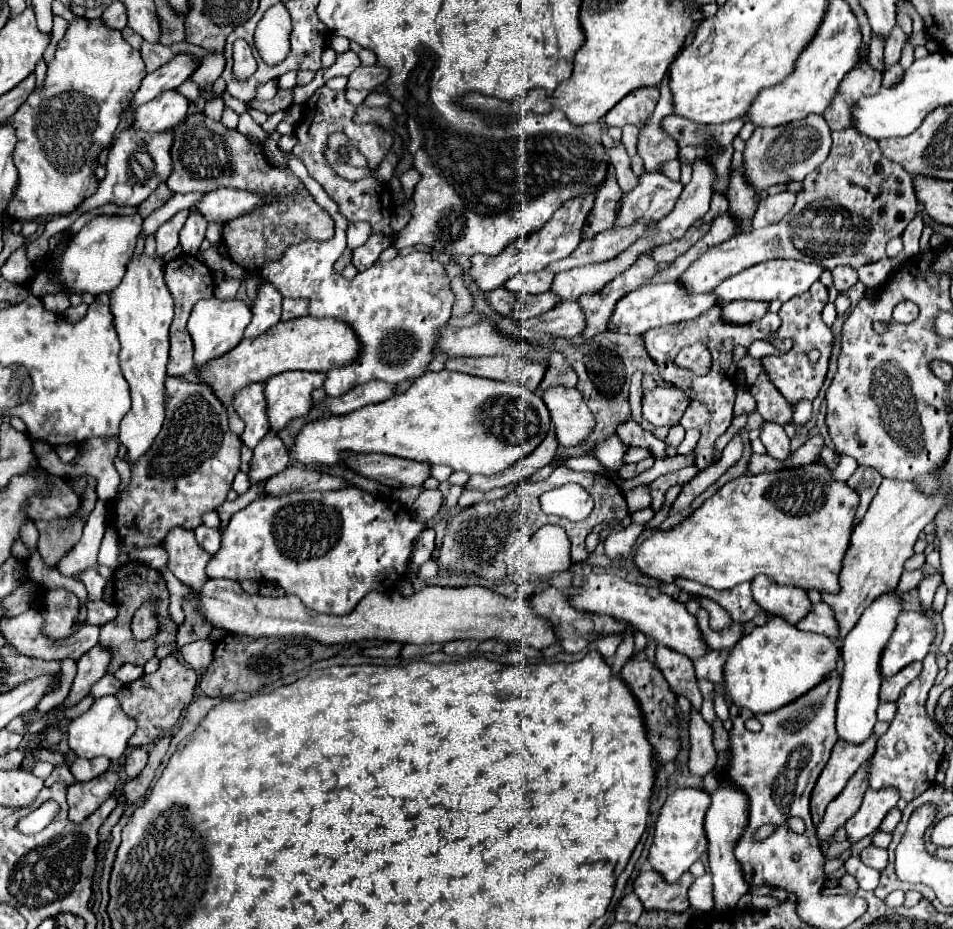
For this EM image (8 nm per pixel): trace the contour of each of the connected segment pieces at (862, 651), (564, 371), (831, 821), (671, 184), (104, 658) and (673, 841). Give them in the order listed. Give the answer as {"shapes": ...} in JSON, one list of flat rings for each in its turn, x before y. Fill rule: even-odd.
{"shapes":[[[898,591,884,593,872,601,872,605,862,613,860,621,856,627,844,637,842,641,842,659,844,659,844,675,842,675,842,687,840,687,840,697,836,705,836,731,838,737,848,741,848,743,860,743,868,739,868,735,874,729,876,723,876,707,880,703,878,691,882,683,882,673,880,673,880,659,882,651,888,645,894,629,896,629,896,619,904,611,904,599]],[[552,351,548,359,548,373,544,375,544,381,540,383,540,391,552,387,552,385,566,385,574,387,576,385,576,373,564,359,560,351]],[[860,767,852,775,852,779,844,787,844,791,828,805,824,819,816,827,816,837,818,837,822,847,826,845,826,841,830,837,834,837,836,829,842,827,852,813,856,813,856,809,862,803,862,797,864,797,866,789,868,789,868,781,864,781,864,767]],[[644,173,636,189,626,193,620,201,620,217,616,227,630,225,634,221,660,221,676,205,684,185,682,181,672,181,664,173]],[[96,645,96,649,88,651,84,657,80,657,76,661,76,665,78,665,78,673,74,677,68,697,62,703,64,707,74,707,80,699,84,699,90,693,90,687,106,675,104,669,108,667,108,653,104,653,104,649,100,649,100,645]],[[688,787,688,789,676,789,664,803,660,817,656,821,656,833,654,843,648,853,648,861,652,867,668,881,680,879,692,863,700,861,702,855,708,851,708,839,704,831,704,815,710,805,710,793]]]}

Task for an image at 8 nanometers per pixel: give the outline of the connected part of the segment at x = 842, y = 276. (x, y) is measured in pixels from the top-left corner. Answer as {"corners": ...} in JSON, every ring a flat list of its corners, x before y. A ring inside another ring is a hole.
{"corners":[[848,267,832,269,832,279,834,279,834,287,838,293,846,293,850,287,854,287,858,283,856,271,848,269]]}

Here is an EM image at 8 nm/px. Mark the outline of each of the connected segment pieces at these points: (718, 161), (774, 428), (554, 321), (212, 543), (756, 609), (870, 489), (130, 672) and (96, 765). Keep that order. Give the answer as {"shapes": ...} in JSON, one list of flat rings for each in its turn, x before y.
{"shapes":[[[668,115,662,121,662,127,678,141,680,145,680,157,686,161,694,161,694,159,706,159,710,161,716,171,718,171,718,179,714,185,714,191,726,193,728,187,728,173,730,173,730,159,732,159,732,139,738,135,738,131,744,127,744,119,732,119,726,121,722,125,698,125,692,119,686,117,678,117,678,115]],[[766,421,760,427,760,441,766,447,766,453,774,459,784,459,790,455,790,439,782,425]],[[564,301,550,309,548,313,528,319,524,323,528,329,538,329,544,333,552,333,558,337,574,337,586,329,586,315,578,301]],[[200,525,194,529,196,533,196,541,200,543,200,547,208,553,216,553,216,549,220,547,220,531,216,529,210,529,206,525]],[[678,577,674,583,678,589,682,589,686,593,702,595,702,597,708,597,708,599,720,603,732,615,732,619,736,623,756,621,756,625,764,625,768,621,768,613,764,609,760,609,760,605,756,605,748,581,744,585,736,585,736,589,728,589,728,591,716,591,712,587,704,587,696,581,682,579,682,577]],[[858,467,856,473,846,481,852,489,856,489,856,493,860,495,860,505,858,505,858,511,856,511,856,523,862,519,862,515,866,513,872,497,876,495,876,489,882,481,882,475,876,473,876,469,872,467]],[[122,665,116,673,114,673,114,677,122,683,122,685,128,685,130,681,136,681,136,677,142,677,144,675,144,667,136,667,136,665]],[[96,757,96,759,74,759,70,771,76,777,76,781,90,781,106,773,110,767,110,761,106,757]]]}

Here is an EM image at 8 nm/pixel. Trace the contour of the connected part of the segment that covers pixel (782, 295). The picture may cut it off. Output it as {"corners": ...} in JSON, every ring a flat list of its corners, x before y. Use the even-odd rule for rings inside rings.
{"corners":[[774,259,774,261,764,261,760,265,752,265,752,269,744,269,736,277,728,277,728,281,722,281,714,289,714,293,720,293,720,299,724,303,730,303,736,299,754,299,754,301,780,299,784,303,800,293,806,293,810,285,820,279,822,273,824,273,824,267,816,263,804,263,796,259]]}

